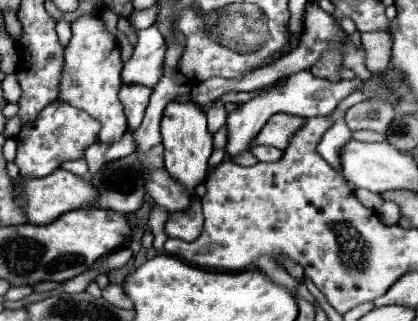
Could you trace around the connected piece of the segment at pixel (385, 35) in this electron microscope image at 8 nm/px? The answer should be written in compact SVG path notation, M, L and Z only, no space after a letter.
M388 31L362 33L362 47L366 51L368 71L386 73L390 63L390 33Z

